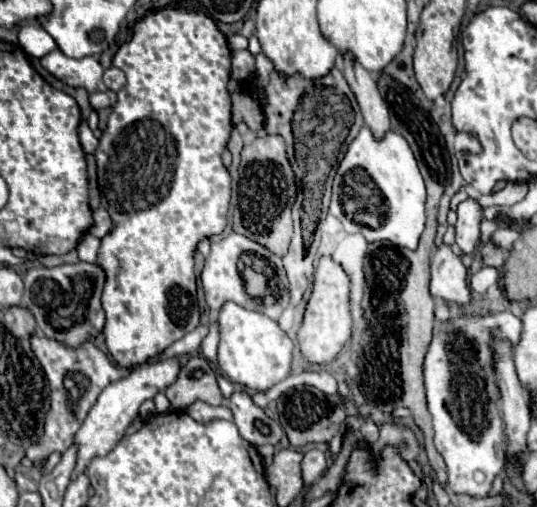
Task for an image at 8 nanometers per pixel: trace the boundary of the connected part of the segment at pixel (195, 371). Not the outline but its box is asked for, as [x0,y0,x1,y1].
[166,355,224,411]

